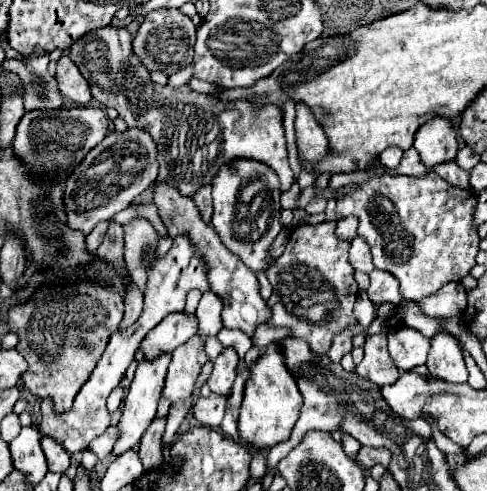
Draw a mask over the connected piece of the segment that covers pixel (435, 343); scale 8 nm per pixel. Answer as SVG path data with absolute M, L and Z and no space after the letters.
M438 331L430 343L432 347L426 361L430 375L448 383L466 383L468 369L464 365L464 355L458 339L448 331Z

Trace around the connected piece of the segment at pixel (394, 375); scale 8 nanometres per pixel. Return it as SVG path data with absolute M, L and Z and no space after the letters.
M368 335L364 343L364 359L356 365L358 377L374 381L376 385L390 385L400 377L400 371L392 363L386 351L386 335Z

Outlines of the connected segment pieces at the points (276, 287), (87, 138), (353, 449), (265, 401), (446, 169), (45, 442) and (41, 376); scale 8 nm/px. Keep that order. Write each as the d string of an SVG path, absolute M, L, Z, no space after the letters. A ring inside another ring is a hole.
M324 221L320 225L296 227L282 257L266 269L272 285L272 295L266 301L270 305L270 321L266 325L288 329L288 337L304 339L314 355L326 355L332 339L358 323L352 315L358 285L354 281L354 267L348 263L350 243L334 235L334 225L334 221ZM316 293L328 293L328 307L318 303Z
M68 107L68 109L34 109L26 111L16 127L14 153L18 161L34 175L46 177L52 183L64 183L70 173L82 163L86 153L96 147L108 133L108 117L100 107Z
M342 433L342 447L344 447L346 455L350 455L354 459L356 453L358 453L358 449L360 449L360 443L354 437L350 437L348 433Z
M270 343L266 351L250 365L250 377L246 379L244 399L240 407L240 437L252 443L256 449L274 447L280 441L286 441L292 433L294 423L298 421L298 413L302 407L302 395L298 393L298 385L294 385L294 377L282 365L282 353L278 353L278 343Z
M448 161L448 163L440 163L432 169L434 173L438 173L446 183L454 185L454 187L460 187L460 189L468 189L470 183L468 183L468 173L464 169L458 169L456 161Z
M42 437L42 451L46 455L48 461L48 471L56 471L56 473L64 473L70 465L70 455L66 453L66 449L62 449L62 445L58 445L58 441L54 441L52 437Z
M84 279L72 287L38 287L26 303L8 309L8 329L20 339L16 351L22 353L28 363L28 371L22 375L24 385L36 397L50 397L56 413L70 409L74 395L94 371L122 315L122 295L104 281Z

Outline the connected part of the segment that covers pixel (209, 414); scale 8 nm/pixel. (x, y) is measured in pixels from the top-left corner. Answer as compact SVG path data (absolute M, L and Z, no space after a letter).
M212 393L210 397L198 397L194 405L194 417L202 425L210 429L218 429L224 417L224 409L226 409L226 397L218 397Z

